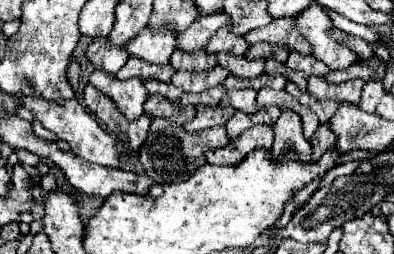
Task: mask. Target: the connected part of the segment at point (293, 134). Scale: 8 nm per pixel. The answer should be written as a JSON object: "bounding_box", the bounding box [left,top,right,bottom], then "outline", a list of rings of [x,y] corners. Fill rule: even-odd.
{"bounding_box":[274,111,312,161],"outline":[[[282,111],[280,119],[274,125],[274,157],[284,153],[296,153],[302,161],[310,161],[312,147],[302,137],[302,123],[294,111]]]}

